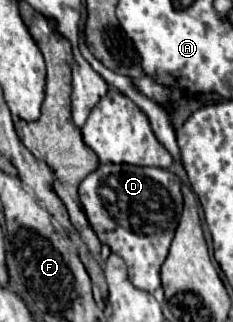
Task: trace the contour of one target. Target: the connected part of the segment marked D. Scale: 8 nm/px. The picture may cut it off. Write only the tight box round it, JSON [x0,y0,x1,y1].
[79,164,183,292]

